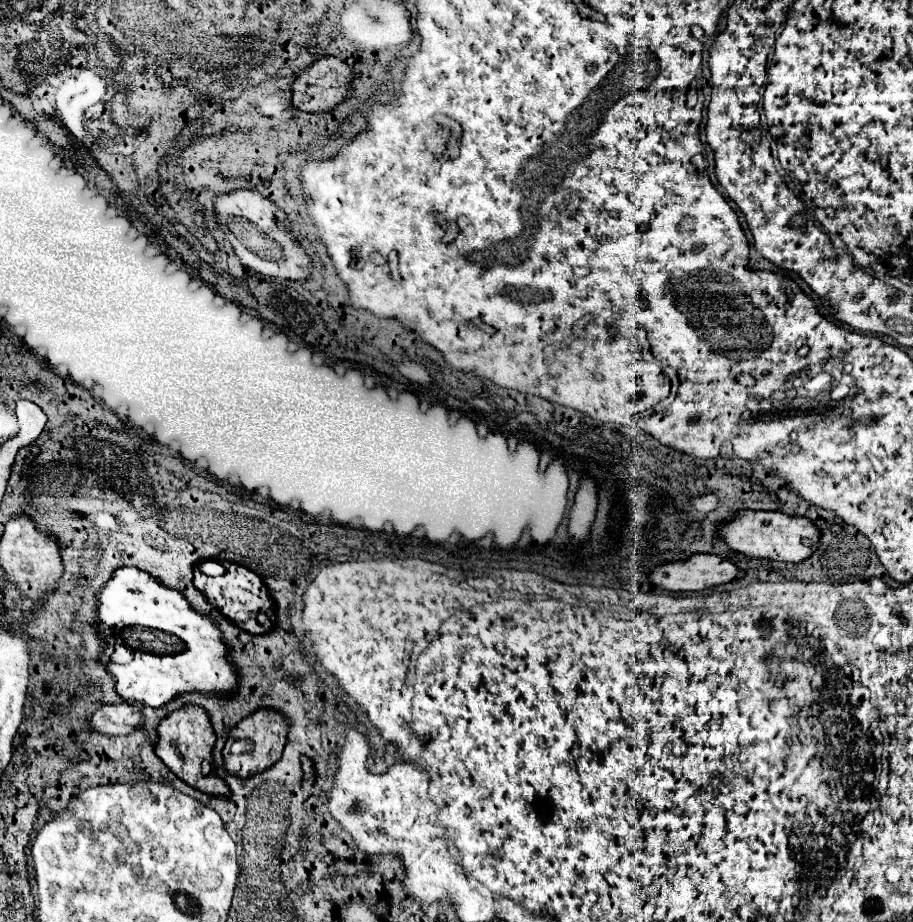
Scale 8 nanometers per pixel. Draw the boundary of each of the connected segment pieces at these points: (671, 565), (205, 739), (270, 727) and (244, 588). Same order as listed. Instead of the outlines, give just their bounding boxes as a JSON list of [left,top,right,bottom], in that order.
[[648,554,742,592],[154,706,230,796],[222,708,288,778],[194,562,276,634]]

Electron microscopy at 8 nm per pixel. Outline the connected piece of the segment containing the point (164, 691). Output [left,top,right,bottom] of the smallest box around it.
[96,568,236,708]

